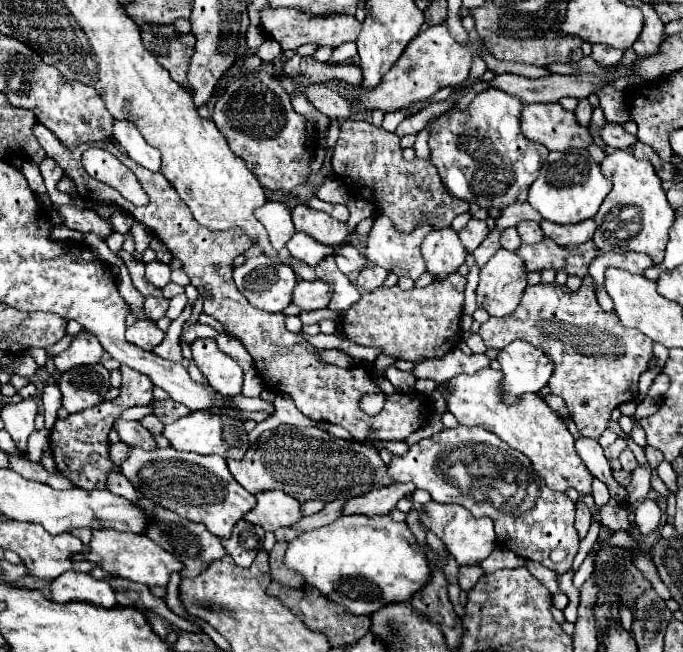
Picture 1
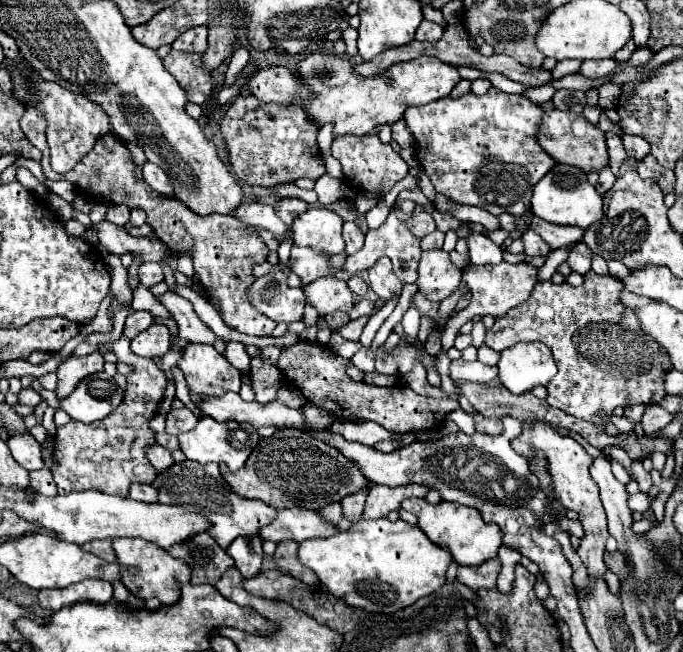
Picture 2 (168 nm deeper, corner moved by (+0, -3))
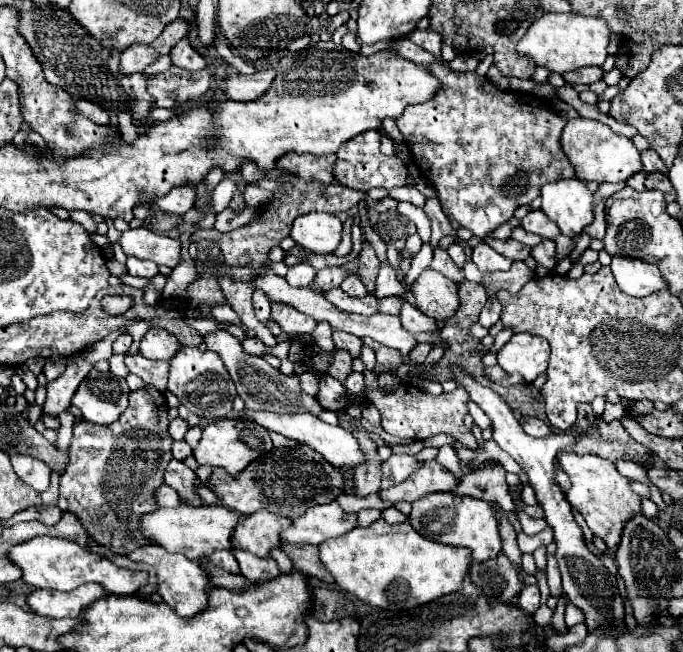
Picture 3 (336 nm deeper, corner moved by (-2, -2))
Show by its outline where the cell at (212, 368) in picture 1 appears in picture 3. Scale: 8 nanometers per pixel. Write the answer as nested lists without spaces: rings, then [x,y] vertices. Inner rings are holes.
[[[181,348],[171,360],[169,360],[169,382],[167,390],[173,392],[179,402],[189,408],[199,418],[219,420],[227,418],[233,410],[233,400],[237,396],[235,384],[231,382],[231,376],[227,374],[227,368],[223,366],[219,354],[207,350],[201,352],[199,348]]]

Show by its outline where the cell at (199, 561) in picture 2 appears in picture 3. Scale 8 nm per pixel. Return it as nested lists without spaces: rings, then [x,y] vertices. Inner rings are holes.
[[[219,550],[219,552],[215,552],[215,554],[209,558],[209,562],[215,564],[215,566],[221,566],[221,568],[227,570],[229,574],[241,574],[241,572],[239,572],[239,564],[237,564],[235,556],[233,556],[229,550]]]

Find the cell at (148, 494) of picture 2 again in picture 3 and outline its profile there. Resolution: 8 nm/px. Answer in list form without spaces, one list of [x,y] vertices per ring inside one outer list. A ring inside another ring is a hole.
[[[163,484],[163,486],[157,490],[155,498],[157,498],[157,504],[159,504],[159,506],[165,506],[165,508],[177,508],[177,506],[181,504],[177,492],[175,492],[171,486],[167,486],[167,484]]]

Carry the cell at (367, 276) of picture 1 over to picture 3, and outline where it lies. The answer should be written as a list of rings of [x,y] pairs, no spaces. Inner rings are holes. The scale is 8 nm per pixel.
[[[347,276],[347,278],[341,282],[339,288],[341,288],[345,294],[357,296],[357,298],[361,298],[361,296],[367,294],[367,288],[363,286],[363,282],[361,282],[357,276]]]

